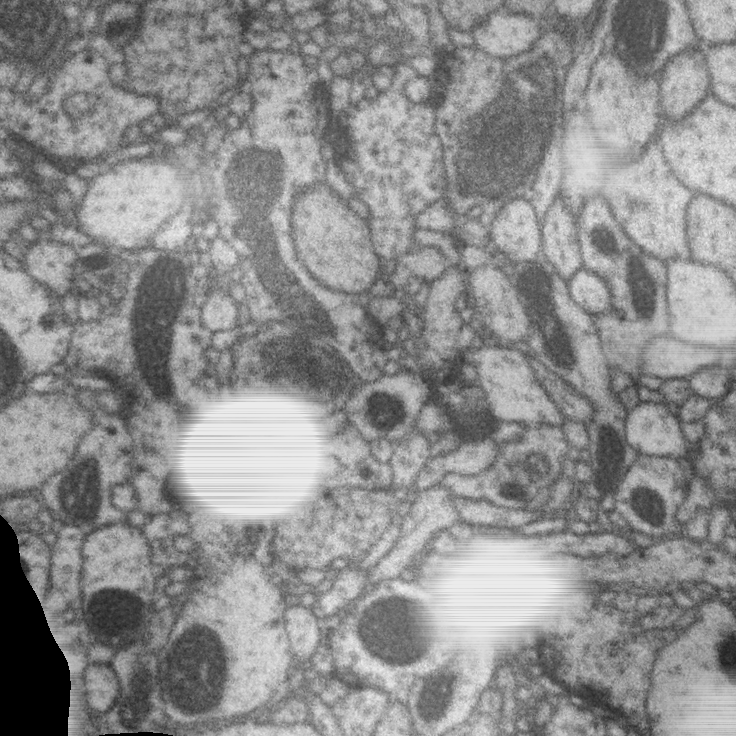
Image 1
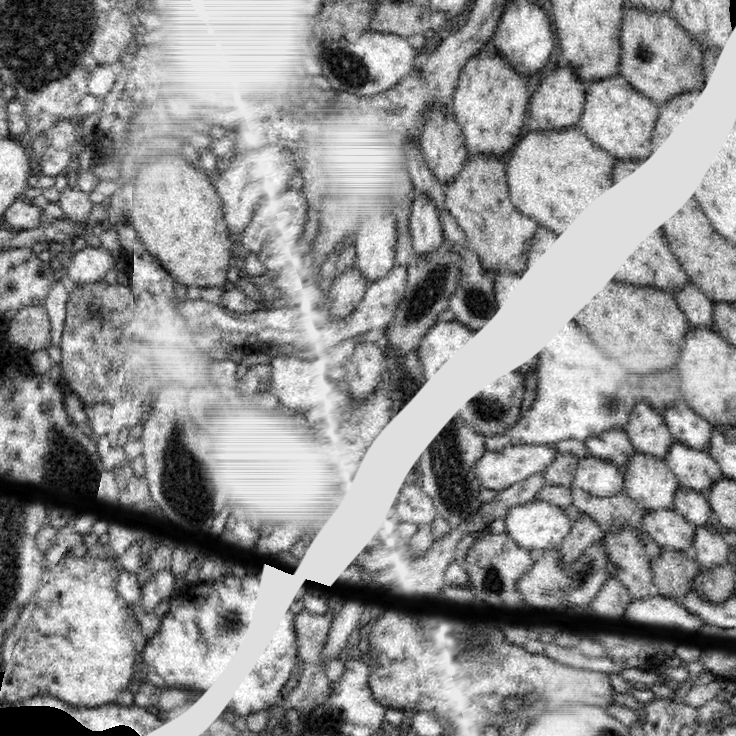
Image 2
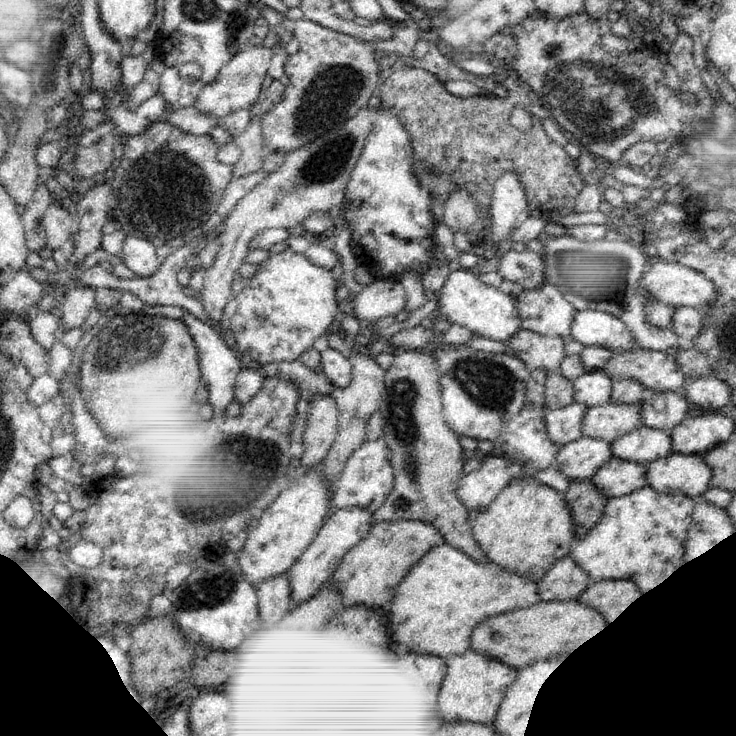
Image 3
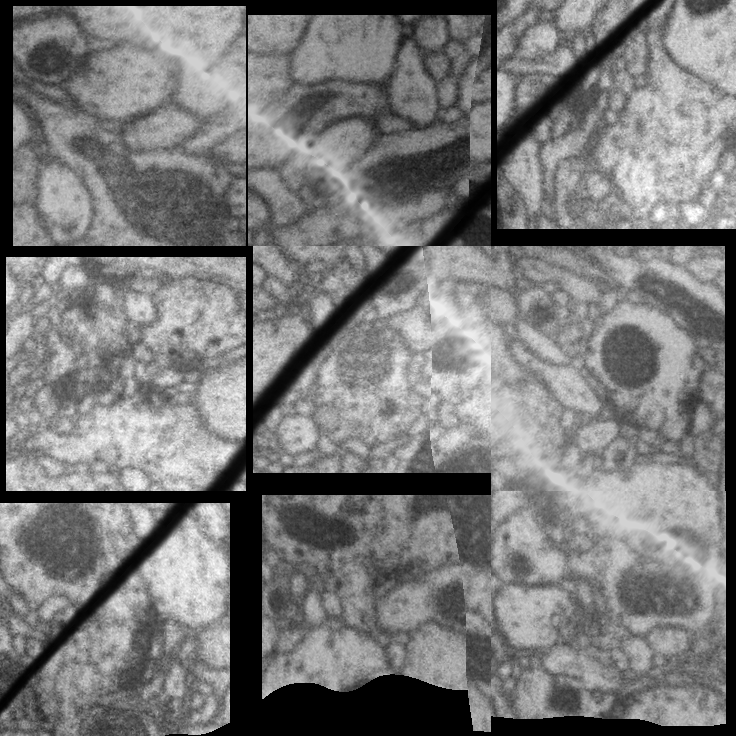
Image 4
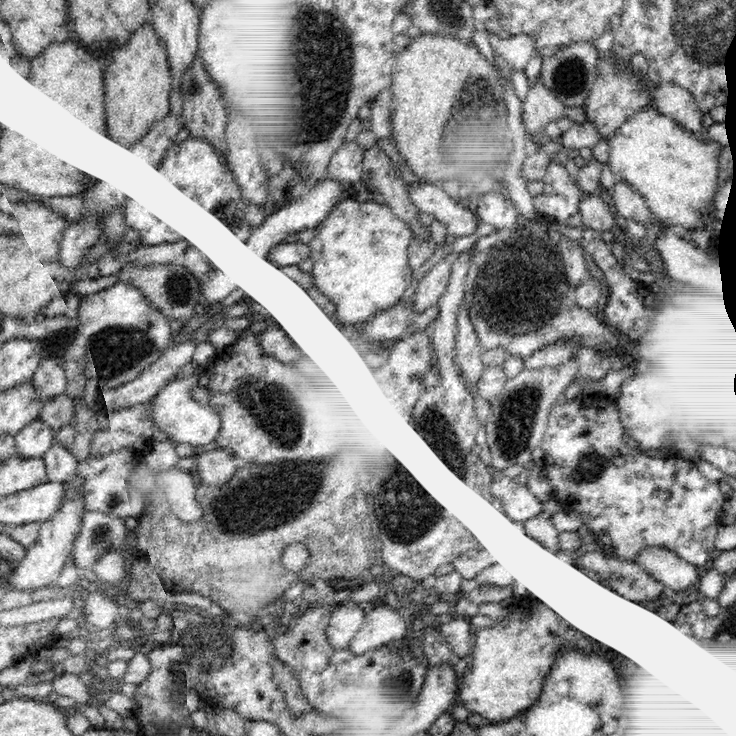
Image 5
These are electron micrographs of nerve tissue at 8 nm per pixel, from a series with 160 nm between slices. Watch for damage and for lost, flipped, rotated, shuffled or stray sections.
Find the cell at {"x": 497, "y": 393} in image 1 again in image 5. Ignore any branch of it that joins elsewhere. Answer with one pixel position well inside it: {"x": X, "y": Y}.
{"x": 361, "y": 254}

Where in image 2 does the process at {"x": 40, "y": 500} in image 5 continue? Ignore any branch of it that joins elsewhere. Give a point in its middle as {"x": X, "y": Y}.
{"x": 537, "y": 526}

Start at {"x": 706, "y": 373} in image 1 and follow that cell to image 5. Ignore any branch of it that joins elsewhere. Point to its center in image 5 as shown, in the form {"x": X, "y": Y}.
{"x": 35, "y": 439}

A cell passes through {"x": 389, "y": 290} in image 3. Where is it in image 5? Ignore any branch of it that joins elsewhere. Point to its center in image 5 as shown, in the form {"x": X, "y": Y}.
{"x": 279, "y": 343}

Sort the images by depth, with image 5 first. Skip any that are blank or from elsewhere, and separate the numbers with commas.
5, 3, 2, 4, 1

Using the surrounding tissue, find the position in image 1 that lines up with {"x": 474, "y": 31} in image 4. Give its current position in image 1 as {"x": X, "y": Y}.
{"x": 710, "y": 419}

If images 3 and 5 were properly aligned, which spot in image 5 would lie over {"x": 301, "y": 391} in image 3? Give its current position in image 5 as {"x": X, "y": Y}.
{"x": 291, "y": 209}

